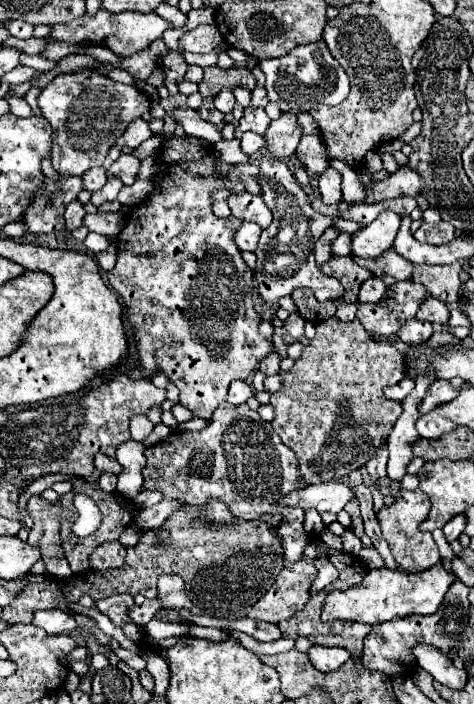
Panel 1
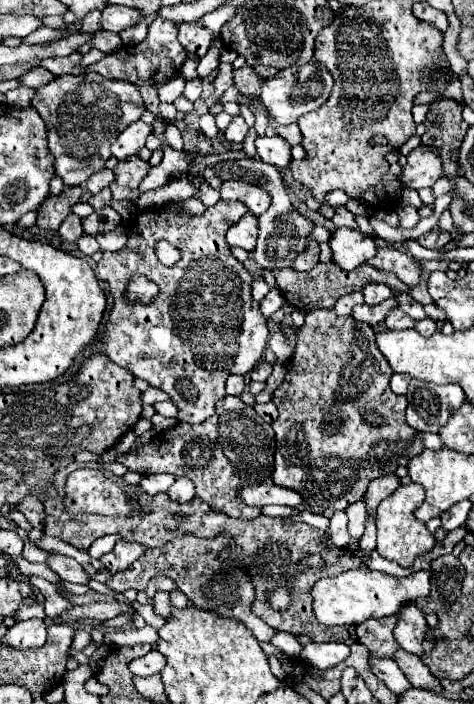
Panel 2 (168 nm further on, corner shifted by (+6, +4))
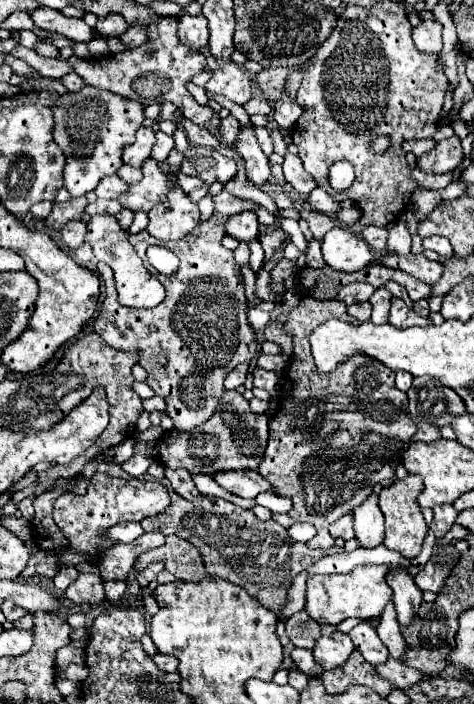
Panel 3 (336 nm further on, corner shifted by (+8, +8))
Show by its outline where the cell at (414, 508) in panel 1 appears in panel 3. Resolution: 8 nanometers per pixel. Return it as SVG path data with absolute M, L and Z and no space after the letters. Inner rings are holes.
M408 474L404 480L394 480L390 486L382 488L380 500L378 500L378 506L380 506L380 510L382 510L384 518L386 518L384 546L390 548L390 550L398 550L406 558L414 558L414 556L420 554L422 542L426 538L426 532L428 532L428 524L424 522L422 510L420 510L420 506L416 502L422 488L424 488L422 478Z

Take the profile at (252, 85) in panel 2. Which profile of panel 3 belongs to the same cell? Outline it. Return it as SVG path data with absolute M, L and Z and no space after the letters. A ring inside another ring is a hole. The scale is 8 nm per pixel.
M294 66L294 68L268 68L264 72L256 74L256 82L264 94L264 98L268 100L278 100L278 96L282 96L284 88L286 88L286 80L288 74L294 70L302 70L302 66Z

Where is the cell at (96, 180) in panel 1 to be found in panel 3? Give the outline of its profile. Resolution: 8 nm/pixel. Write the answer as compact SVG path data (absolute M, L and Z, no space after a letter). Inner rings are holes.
M106 176L98 188L94 190L98 194L98 198L104 198L104 200L116 200L118 196L122 196L126 192L128 184L124 180L120 180L118 176Z

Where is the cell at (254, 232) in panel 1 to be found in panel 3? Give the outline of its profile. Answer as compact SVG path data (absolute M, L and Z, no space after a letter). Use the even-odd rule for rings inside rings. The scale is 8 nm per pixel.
M240 212L240 214L234 214L226 220L224 224L226 232L236 238L236 240L242 240L242 242L248 242L248 240L256 240L256 234L258 234L258 220L256 220L256 214L254 212Z

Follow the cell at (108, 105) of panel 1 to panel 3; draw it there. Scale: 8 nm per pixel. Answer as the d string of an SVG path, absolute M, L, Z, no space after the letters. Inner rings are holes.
M86 86L80 92L60 96L60 100L54 106L54 120L56 120L54 140L66 152L66 158L68 158L68 164L64 168L64 188L70 192L72 198L78 198L92 192L102 178L118 174L122 166L122 148L134 142L134 132L142 126L144 114L142 114L140 102L126 100L124 96L116 96L114 92L108 92L108 90Z

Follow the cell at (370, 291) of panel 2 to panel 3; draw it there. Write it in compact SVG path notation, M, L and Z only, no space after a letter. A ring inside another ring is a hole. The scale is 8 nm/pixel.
M378 288L378 290L372 294L370 304L372 304L372 322L374 322L374 324L386 324L386 322L388 322L390 300L392 300L392 294L390 294L386 288Z

